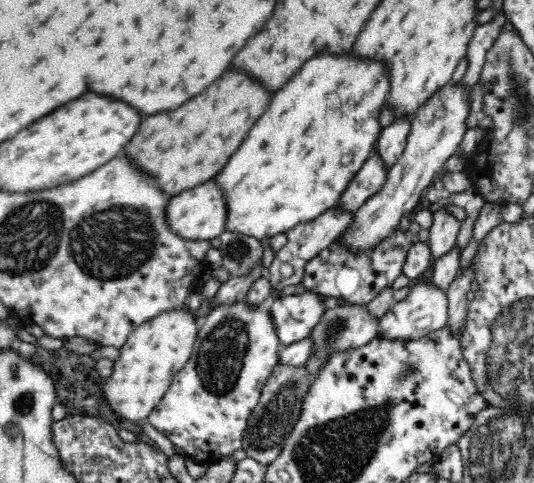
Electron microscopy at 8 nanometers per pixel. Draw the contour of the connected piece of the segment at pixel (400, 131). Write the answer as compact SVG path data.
M402 116L402 118L395 118L391 125L381 130L377 140L377 148L379 157L386 168L390 168L398 162L406 146L410 127L410 118Z

